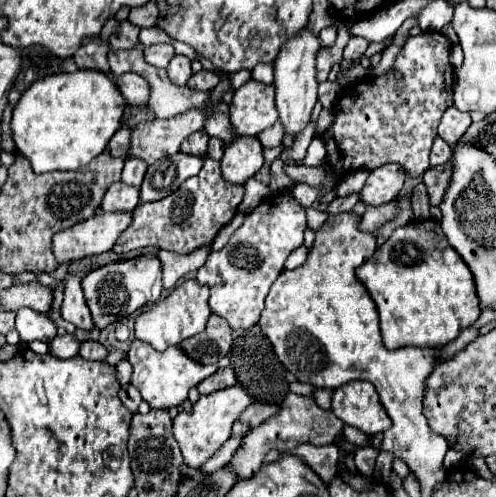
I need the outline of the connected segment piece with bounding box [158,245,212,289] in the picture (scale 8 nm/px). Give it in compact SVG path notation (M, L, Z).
M212 245L210 247L198 247L196 251L188 253L188 255L176 255L174 251L158 251L162 269L164 269L164 289L172 289L180 277L184 277L190 271L196 271L204 265L206 257L210 255Z

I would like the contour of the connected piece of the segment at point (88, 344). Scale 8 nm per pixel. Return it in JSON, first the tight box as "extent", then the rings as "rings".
{"extent":[80,341,108,361],"rings":[[[84,341],[80,345],[80,355],[84,359],[92,359],[92,361],[104,361],[108,355],[108,349],[100,343],[100,341]]]}

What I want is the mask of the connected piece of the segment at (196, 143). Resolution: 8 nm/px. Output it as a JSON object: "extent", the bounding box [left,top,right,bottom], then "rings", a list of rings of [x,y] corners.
{"extent":[182,131,208,157],"rings":[[[196,131],[192,133],[190,137],[184,139],[182,143],[182,149],[184,153],[190,153],[190,155],[198,155],[198,157],[204,157],[206,155],[206,149],[208,149],[208,133],[206,131]]]}

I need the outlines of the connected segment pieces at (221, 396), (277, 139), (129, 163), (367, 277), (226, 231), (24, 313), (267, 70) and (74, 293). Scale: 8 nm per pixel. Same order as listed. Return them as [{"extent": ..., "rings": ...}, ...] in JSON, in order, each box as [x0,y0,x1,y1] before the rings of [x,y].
[{"extent":[174,383,254,467],"rings":[[[236,383],[232,387],[226,387],[226,389],[208,393],[208,395],[200,395],[200,399],[192,405],[190,413],[180,411],[174,419],[174,439],[180,445],[186,465],[188,467],[202,467],[224,445],[224,441],[230,437],[234,421],[252,403],[254,403],[254,399],[242,389],[240,383]]]},{"extent":[258,123,284,147],"rings":[[[274,123],[268,131],[258,135],[258,139],[264,147],[278,147],[282,143],[282,137],[284,137],[284,129],[280,123]]]},{"extent":[122,159,148,187],"rings":[[[126,159],[124,171],[122,171],[122,181],[126,185],[140,187],[146,173],[146,167],[148,167],[148,163],[144,163],[142,159]]]},{"extent":[356,219,480,349],"rings":[[[434,219],[410,221],[396,229],[376,253],[356,269],[358,281],[372,295],[378,313],[382,341],[386,349],[432,347],[440,349],[454,341],[460,331],[472,327],[480,317],[480,301],[474,277],[444,239],[440,223]]]},{"extent":[214,215,244,249],"rings":[[[236,215],[220,233],[218,233],[218,237],[214,239],[214,249],[222,249],[226,243],[228,243],[228,239],[230,239],[230,235],[242,225],[242,221],[244,221],[244,215]]]},{"extent":[16,309,56,343],"rings":[[[20,309],[16,313],[16,331],[20,333],[22,343],[30,343],[30,341],[46,341],[50,343],[56,337],[56,325],[52,319],[48,319],[42,313],[36,313],[32,309]]]},{"extent":[252,65,274,83],"rings":[[[256,65],[252,69],[252,77],[256,81],[262,81],[262,83],[272,83],[272,75],[274,75],[274,67],[272,65]]]},{"extent":[62,273,92,329],"rings":[[[66,273],[64,277],[64,303],[62,303],[62,319],[74,323],[78,329],[92,329],[92,319],[90,319],[90,311],[82,293],[82,281],[72,275]]]}]

